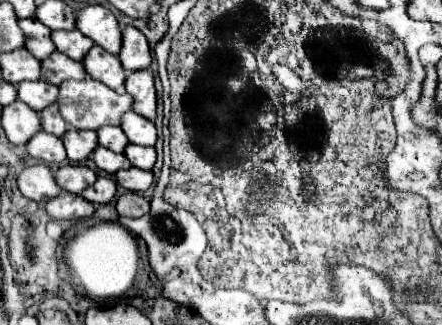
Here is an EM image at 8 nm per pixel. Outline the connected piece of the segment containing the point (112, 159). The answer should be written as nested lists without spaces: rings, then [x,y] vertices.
[[[97,147],[93,151],[93,159],[95,159],[95,165],[107,173],[117,173],[123,167],[131,167],[131,163],[129,163],[129,159],[125,159],[125,155],[117,155],[105,147]]]

